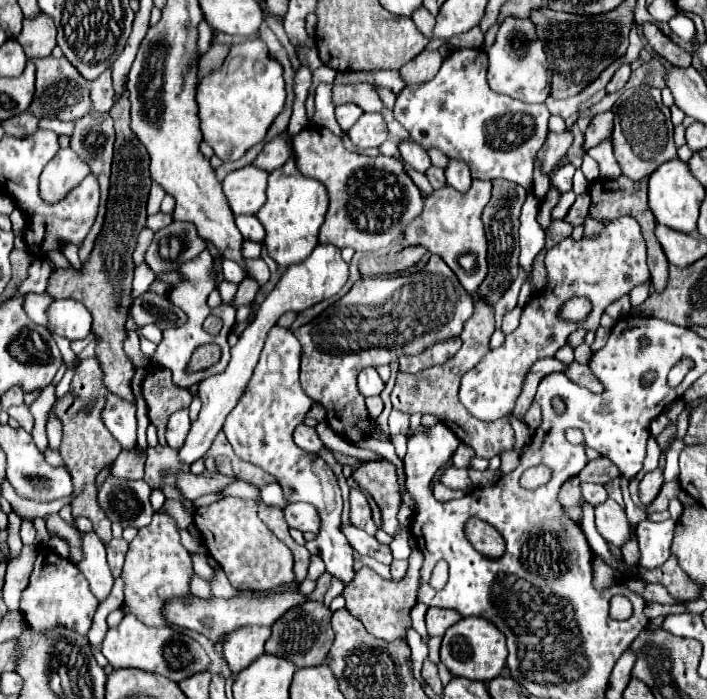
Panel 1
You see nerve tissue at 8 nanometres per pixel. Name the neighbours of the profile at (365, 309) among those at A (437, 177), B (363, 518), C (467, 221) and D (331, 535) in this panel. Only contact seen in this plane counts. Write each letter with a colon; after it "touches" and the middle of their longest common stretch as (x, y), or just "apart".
A: apart
B: apart
C: touches (453, 272)
D: touches (299, 371)

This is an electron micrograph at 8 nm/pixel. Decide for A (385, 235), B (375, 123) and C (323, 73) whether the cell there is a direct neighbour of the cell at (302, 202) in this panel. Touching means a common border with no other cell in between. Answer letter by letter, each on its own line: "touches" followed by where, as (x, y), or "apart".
A: touches (325, 188)
B: apart
C: apart

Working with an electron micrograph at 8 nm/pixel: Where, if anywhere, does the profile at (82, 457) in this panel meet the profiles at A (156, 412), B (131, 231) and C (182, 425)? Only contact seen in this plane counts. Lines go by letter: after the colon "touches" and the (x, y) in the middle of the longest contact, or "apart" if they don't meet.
A: apart
B: touches (102, 372)
C: apart

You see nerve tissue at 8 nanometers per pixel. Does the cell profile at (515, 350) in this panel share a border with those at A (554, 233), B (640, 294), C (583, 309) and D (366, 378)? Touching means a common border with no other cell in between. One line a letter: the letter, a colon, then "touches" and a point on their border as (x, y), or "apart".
A: touches (558, 242)
B: touches (638, 284)
C: touches (570, 298)
D: apart

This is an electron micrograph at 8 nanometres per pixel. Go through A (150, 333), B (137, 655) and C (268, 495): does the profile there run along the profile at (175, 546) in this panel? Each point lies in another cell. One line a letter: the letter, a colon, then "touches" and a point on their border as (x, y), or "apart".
A: apart
B: touches (146, 624)
C: apart

